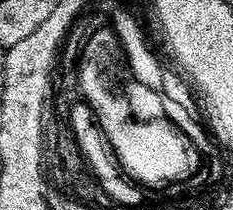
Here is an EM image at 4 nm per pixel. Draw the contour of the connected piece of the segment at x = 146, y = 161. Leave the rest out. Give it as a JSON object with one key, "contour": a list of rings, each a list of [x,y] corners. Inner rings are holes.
{"contour":[[[99,26],[91,36],[87,50],[85,50],[85,66],[83,66],[83,90],[87,92],[89,100],[97,108],[101,122],[105,126],[105,142],[115,162],[115,172],[133,176],[147,186],[173,186],[179,178],[199,176],[207,158],[213,154],[205,152],[203,148],[193,148],[195,140],[179,124],[167,110],[167,104],[179,104],[161,86],[151,86],[137,76],[137,66],[131,62],[127,44],[119,44],[125,52],[131,76],[127,72],[127,94],[115,96],[107,88],[107,80],[99,76],[99,68],[95,62],[115,62],[115,42],[111,38],[111,26]]]}

